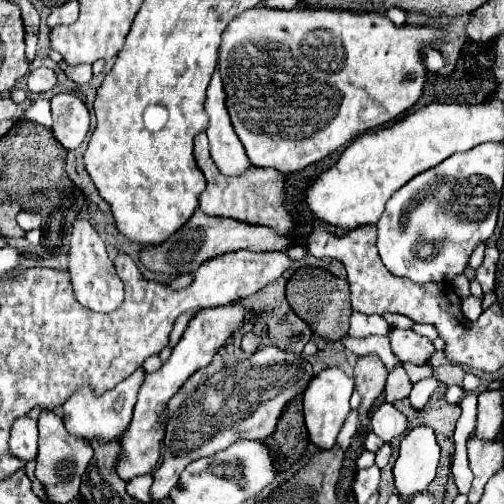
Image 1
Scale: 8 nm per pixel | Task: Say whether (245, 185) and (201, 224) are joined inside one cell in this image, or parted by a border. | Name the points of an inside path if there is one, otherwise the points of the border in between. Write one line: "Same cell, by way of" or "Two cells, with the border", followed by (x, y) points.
Two cells, with the border (198, 208), (207, 215), (235, 219), (235, 221), (248, 223), (249, 225), (267, 226), (271, 229), (274, 229), (277, 233), (288, 236)

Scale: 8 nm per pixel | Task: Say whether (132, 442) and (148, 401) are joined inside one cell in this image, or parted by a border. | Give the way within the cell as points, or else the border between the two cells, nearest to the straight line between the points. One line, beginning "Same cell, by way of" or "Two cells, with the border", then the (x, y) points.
Same cell, by way of (138, 421)

